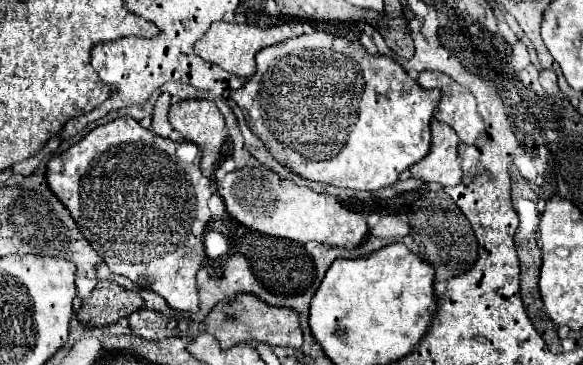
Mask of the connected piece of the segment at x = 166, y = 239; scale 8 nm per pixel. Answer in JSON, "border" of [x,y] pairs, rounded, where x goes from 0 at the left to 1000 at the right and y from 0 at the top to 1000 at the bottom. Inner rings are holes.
{"border":[[[223,318],[199,323],[151,362],[103,427],[86,433],[79,488],[89,526],[123,581],[158,679],[196,751],[220,756],[230,778],[271,800],[292,844],[305,855],[340,855],[343,811],[336,789],[336,745],[353,707],[346,641],[353,636],[353,608],[364,597],[357,548],[367,526],[360,493],[350,488],[343,466],[340,400],[316,384],[298,389],[292,378],[274,378]]]}

